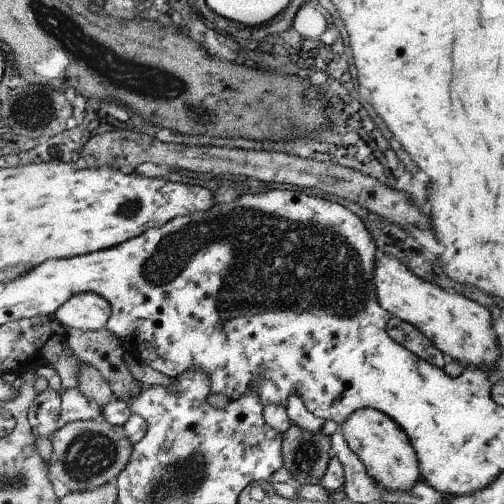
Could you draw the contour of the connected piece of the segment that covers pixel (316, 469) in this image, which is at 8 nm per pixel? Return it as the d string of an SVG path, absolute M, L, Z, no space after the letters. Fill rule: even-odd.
M289 426L283 434L281 458L283 470L291 474L295 486L317 486L317 480L327 468L331 440L323 434Z

